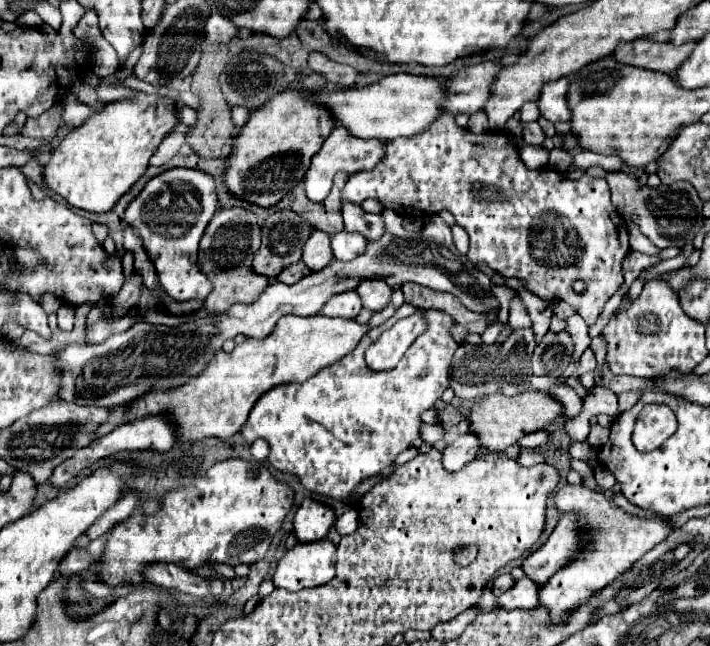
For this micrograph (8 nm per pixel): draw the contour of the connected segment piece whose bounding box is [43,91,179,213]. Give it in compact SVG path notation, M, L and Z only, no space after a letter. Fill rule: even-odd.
M137 91L131 101L109 103L55 145L43 167L43 181L69 205L107 213L145 173L151 155L177 123L175 105L169 99Z

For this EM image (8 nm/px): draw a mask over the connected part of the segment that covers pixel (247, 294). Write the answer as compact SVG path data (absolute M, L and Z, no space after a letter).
M221 209L209 221L205 235L199 245L199 261L201 271L213 281L213 293L205 299L205 307L223 313L235 303L249 303L255 301L263 289L269 285L267 277L257 277L251 269L251 259L261 245L261 227L249 209Z

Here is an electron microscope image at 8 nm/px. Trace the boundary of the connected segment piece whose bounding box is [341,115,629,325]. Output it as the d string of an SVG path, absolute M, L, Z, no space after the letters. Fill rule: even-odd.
M441 115L437 121L433 121L433 125L429 125L423 133L417 133L413 137L405 137L405 139L397 139L397 141L389 141L387 143L387 151L381 159L379 165L373 167L373 171L361 171L361 173L353 173L345 185L345 189L341 191L341 197L345 201L351 201L351 203L361 203L365 199L379 199L385 203L385 209L393 209L395 213L399 213L401 217L409 217L409 219L425 219L441 209L449 209L455 217L455 221L469 233L469 239L471 239L471 247L469 247L469 261L471 263L477 263L477 261L483 261L487 263L493 271L499 271L503 277L517 277L525 283L525 289L531 291L533 295L541 297L543 301L551 303L551 301L567 301L583 319L587 325L593 325L597 321L597 317L601 315L605 303L609 301L611 295L617 293L617 289L623 285L623 273L621 273L621 263L625 259L625 255L629 253L629 237L625 233L625 237L621 237L621 227L625 225L623 217L615 211L615 207L611 205L611 199L609 199L609 185L605 179L597 179L597 177L589 177L589 175L583 175L581 179L577 181L565 181L557 171L549 169L549 167L543 167L543 171L531 171L523 165L523 161L519 159L519 151L515 149L515 145L511 143L511 139L505 135L505 133L491 133L491 135L473 135L471 131L467 129L461 129L455 125L455 117L453 115ZM575 279L583 279L587 283L587 293L583 295L575 295L571 291L571 283Z

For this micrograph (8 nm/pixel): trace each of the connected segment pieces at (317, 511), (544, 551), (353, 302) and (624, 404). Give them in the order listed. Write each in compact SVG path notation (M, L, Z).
M305 499L295 511L293 533L299 543L313 543L327 535L335 521L335 513L331 507L321 505L313 499Z
M561 517L549 539L535 553L523 559L521 569L525 571L525 577L537 585L543 585L557 569L561 569L565 559L569 561L573 545L581 545L577 521L573 521L573 517Z
M349 291L349 293L341 293L339 297L329 299L329 305L325 305L323 315L355 319L359 315L361 307L363 307L363 303L361 303L361 297L357 295L357 291Z
M633 389L633 391L625 391L625 393L621 393L621 395L619 395L619 411L623 413L623 411L631 409L639 399L641 399L641 391L639 391L639 389Z

